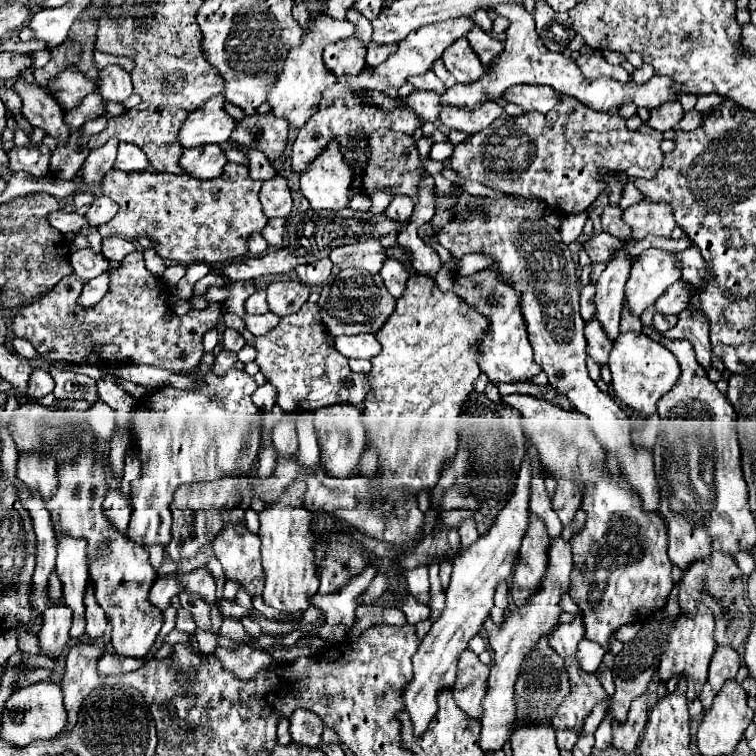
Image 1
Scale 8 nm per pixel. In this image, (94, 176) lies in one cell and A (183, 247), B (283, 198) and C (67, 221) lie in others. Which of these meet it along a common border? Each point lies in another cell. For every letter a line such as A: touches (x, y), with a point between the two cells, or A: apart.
A: touches (104, 176)
B: apart
C: apart

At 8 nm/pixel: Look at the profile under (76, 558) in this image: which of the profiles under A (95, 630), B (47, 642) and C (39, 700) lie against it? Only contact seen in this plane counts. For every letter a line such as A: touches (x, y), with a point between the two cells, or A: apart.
A: touches (84, 610)
B: touches (71, 617)
C: apart

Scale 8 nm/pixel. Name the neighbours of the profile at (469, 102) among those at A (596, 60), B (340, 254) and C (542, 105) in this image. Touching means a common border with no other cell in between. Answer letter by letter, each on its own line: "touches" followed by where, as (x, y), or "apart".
A: touches (598, 76)
B: apart
C: touches (536, 84)

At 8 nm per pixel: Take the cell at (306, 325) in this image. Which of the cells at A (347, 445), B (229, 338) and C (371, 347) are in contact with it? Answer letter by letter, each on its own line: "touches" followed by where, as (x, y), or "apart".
A: touches (338, 404)
B: touches (238, 332)
C: touches (340, 352)

